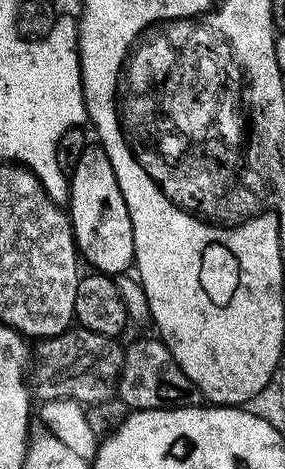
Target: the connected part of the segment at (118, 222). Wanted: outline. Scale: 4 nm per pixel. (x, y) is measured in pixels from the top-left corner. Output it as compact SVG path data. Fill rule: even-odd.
M87 146L80 154L74 171L68 176L68 215L74 228L74 243L78 246L79 257L86 260L95 272L104 272L107 276L117 277L134 264L134 235L132 218L120 194L112 162L100 146Z

